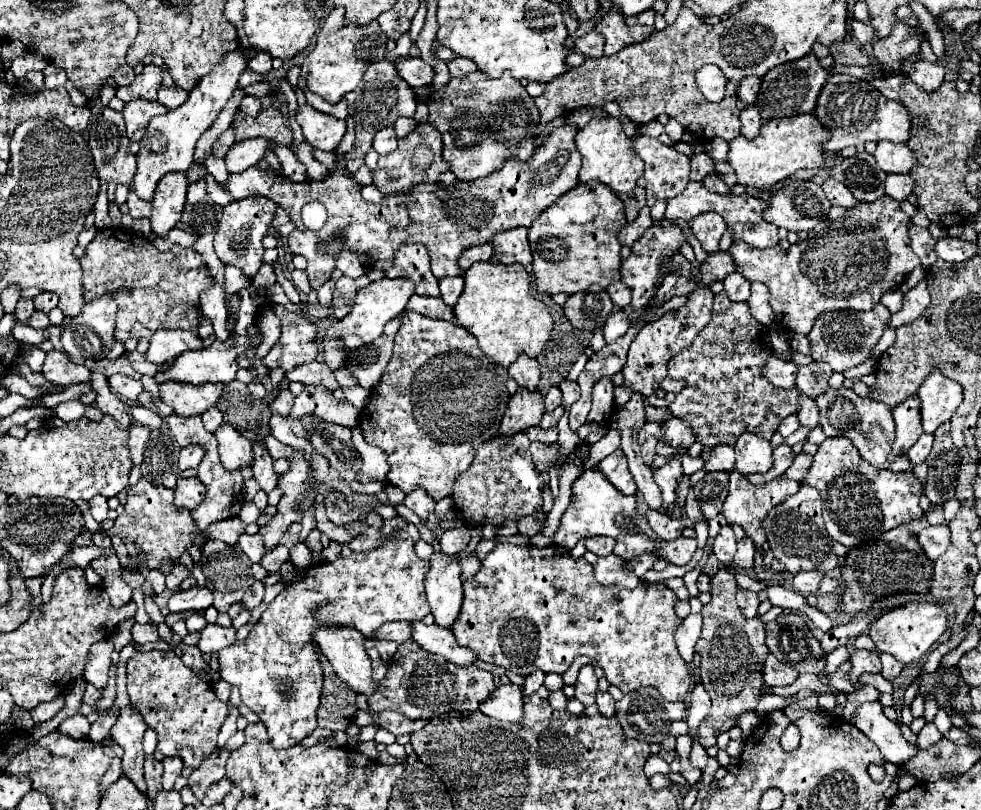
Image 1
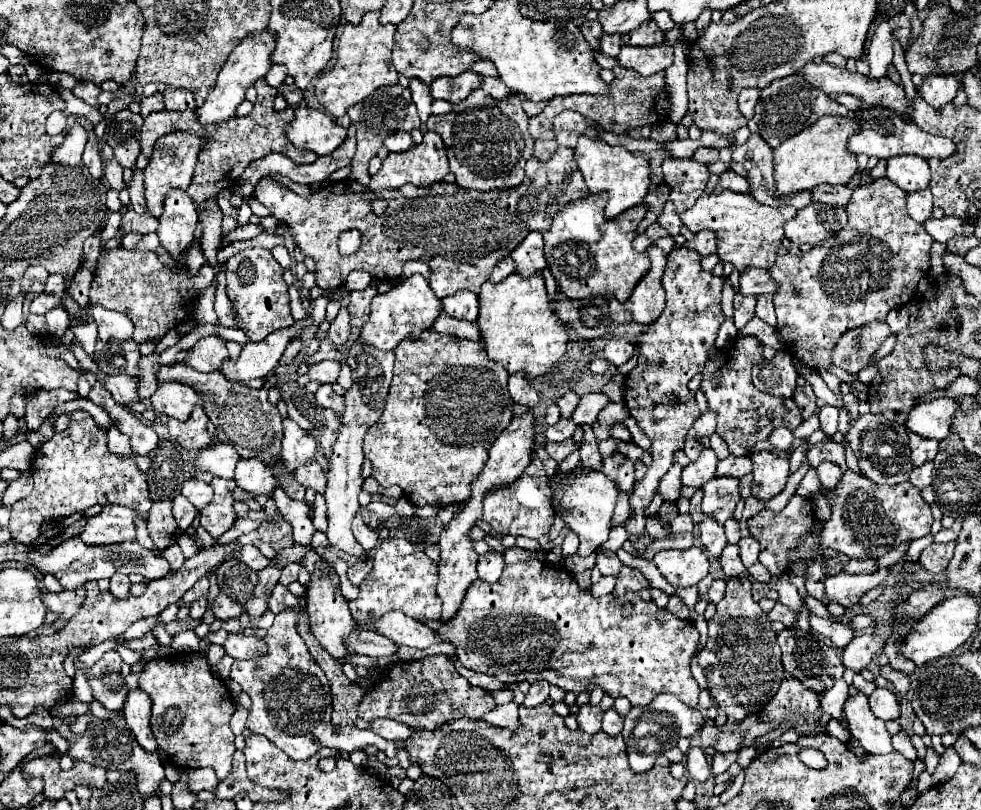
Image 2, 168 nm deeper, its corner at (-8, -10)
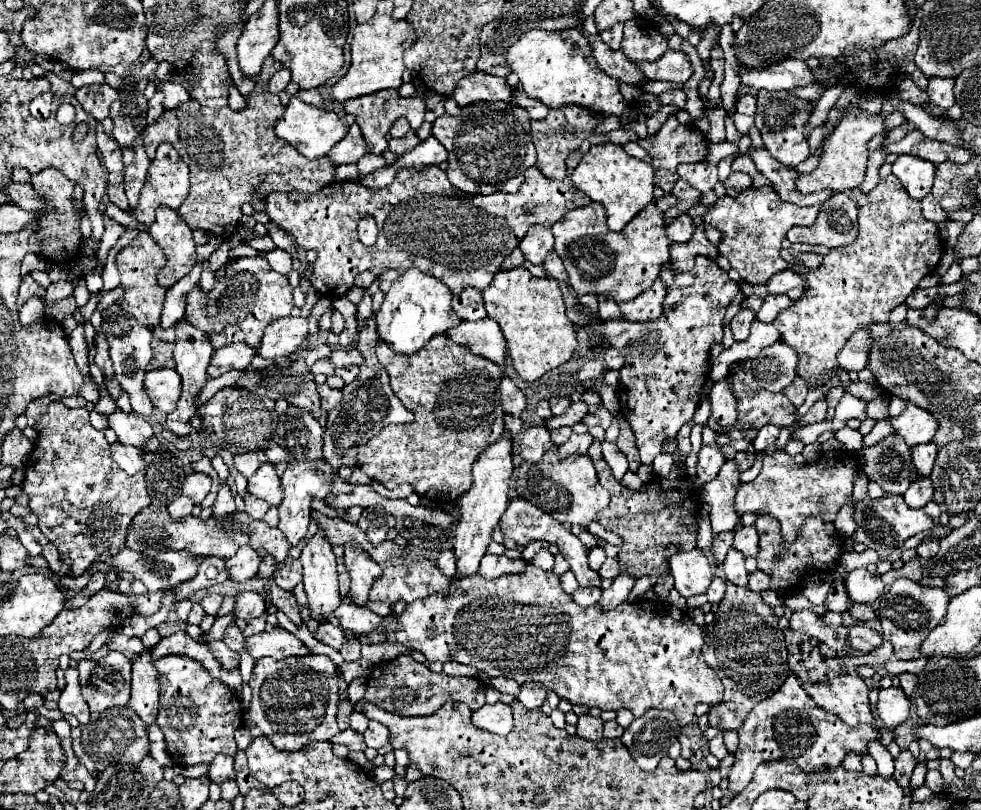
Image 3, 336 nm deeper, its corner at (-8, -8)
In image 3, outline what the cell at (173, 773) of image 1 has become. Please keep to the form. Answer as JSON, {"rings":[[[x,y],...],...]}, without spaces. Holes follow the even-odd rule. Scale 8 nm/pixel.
{"rings":[[[216,755],[212,765],[210,765],[210,771],[208,771],[208,777],[212,783],[222,783],[222,781],[228,781],[228,779],[234,779],[236,777],[236,771],[234,771],[234,757],[230,755]]]}

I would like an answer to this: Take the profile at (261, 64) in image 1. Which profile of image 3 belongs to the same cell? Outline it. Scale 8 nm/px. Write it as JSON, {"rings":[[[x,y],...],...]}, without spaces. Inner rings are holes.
{"rings":[[[280,69],[278,73],[274,73],[272,75],[272,79],[270,79],[270,83],[268,83],[268,89],[272,91],[272,93],[280,93],[280,91],[284,91],[286,89],[286,85],[290,83],[290,73],[288,73],[288,69]]]}

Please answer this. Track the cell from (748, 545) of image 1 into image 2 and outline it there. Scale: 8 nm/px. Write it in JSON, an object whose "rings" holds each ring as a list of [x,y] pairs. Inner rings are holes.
{"rings":[[[752,535],[742,537],[738,545],[740,545],[740,557],[742,557],[742,563],[744,563],[744,567],[746,567],[746,569],[750,569],[750,567],[758,561],[760,545],[756,543],[756,539],[752,539]]]}

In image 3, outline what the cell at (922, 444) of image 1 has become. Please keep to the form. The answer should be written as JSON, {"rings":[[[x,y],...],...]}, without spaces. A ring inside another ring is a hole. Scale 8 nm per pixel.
{"rings":[[[920,477],[920,481],[912,483],[910,489],[904,493],[904,501],[912,509],[920,509],[920,507],[924,507],[932,499],[932,493],[934,493],[934,489],[932,489],[930,479]]]}

